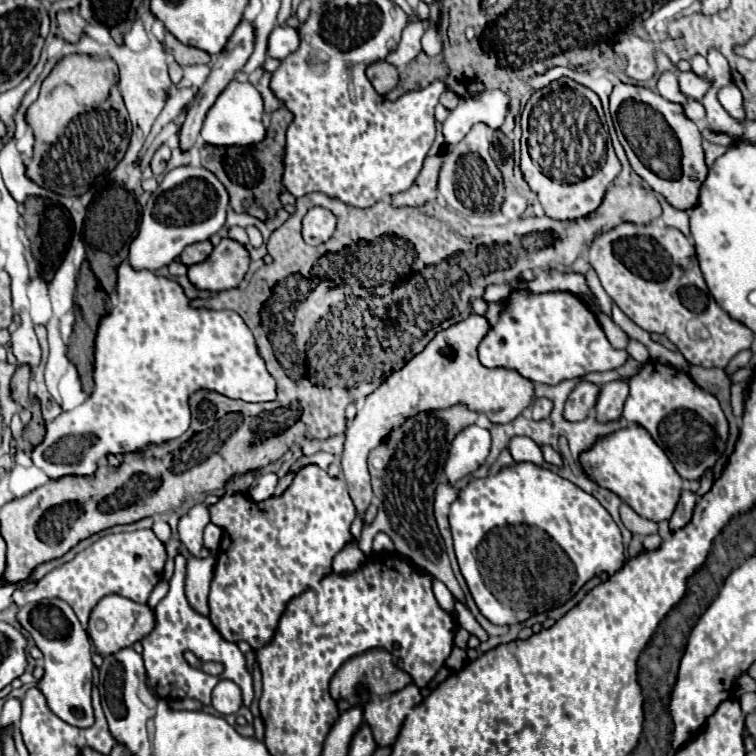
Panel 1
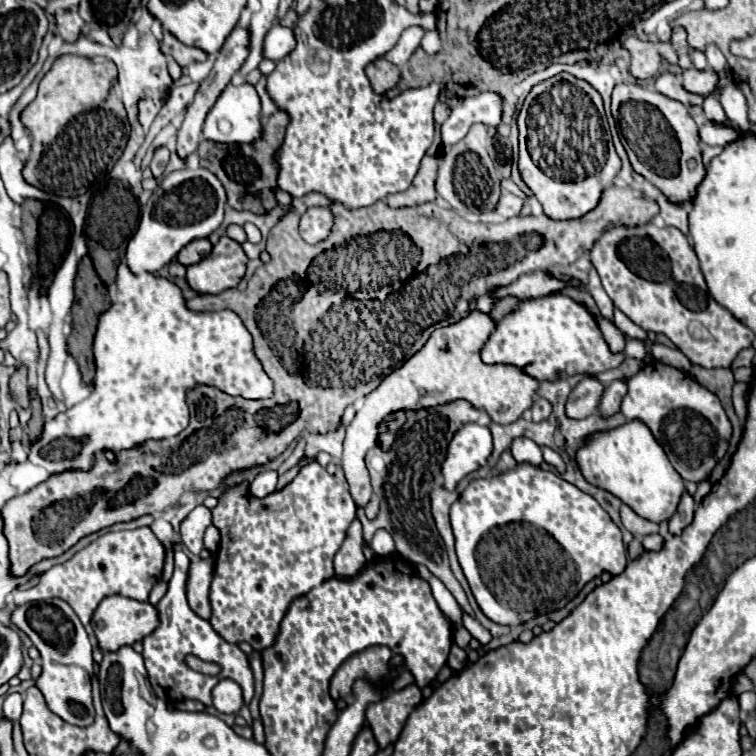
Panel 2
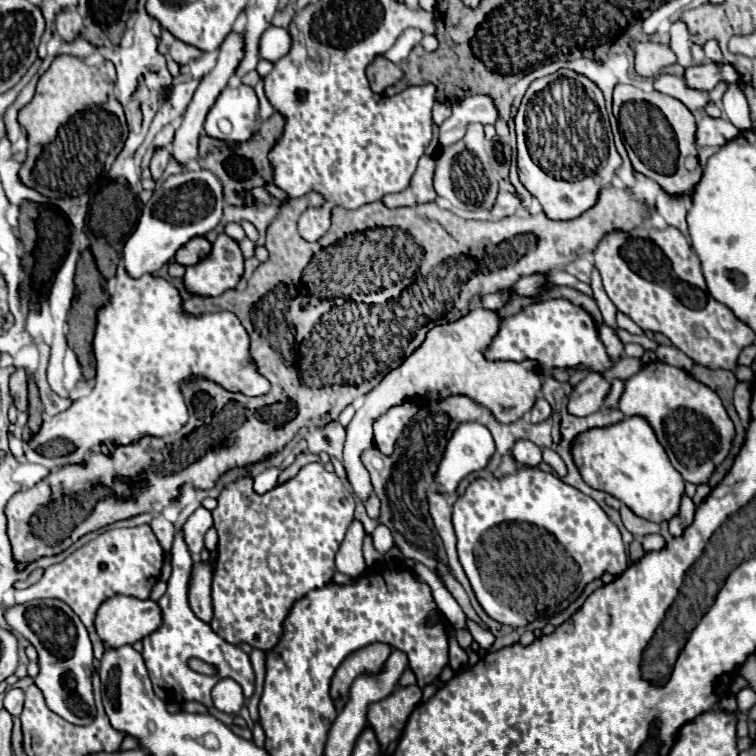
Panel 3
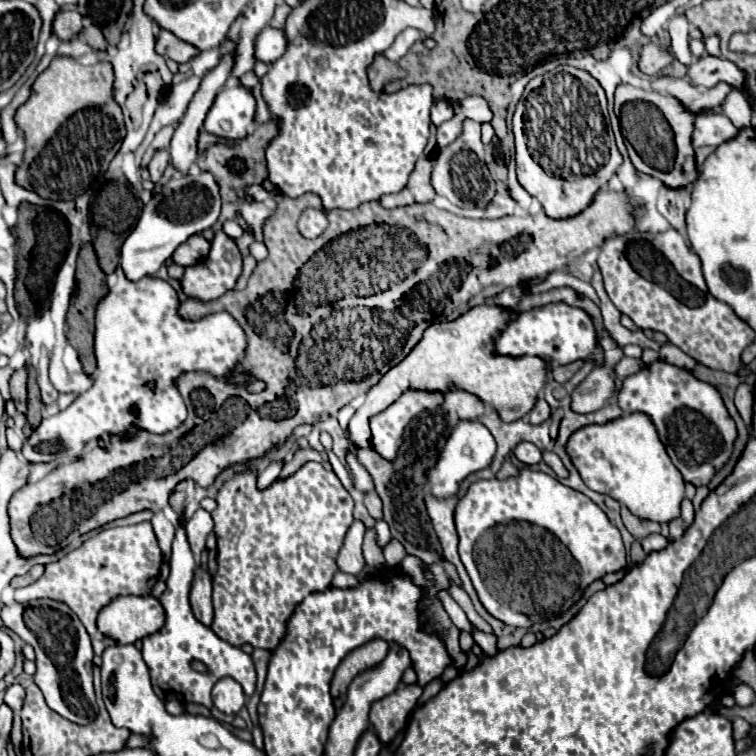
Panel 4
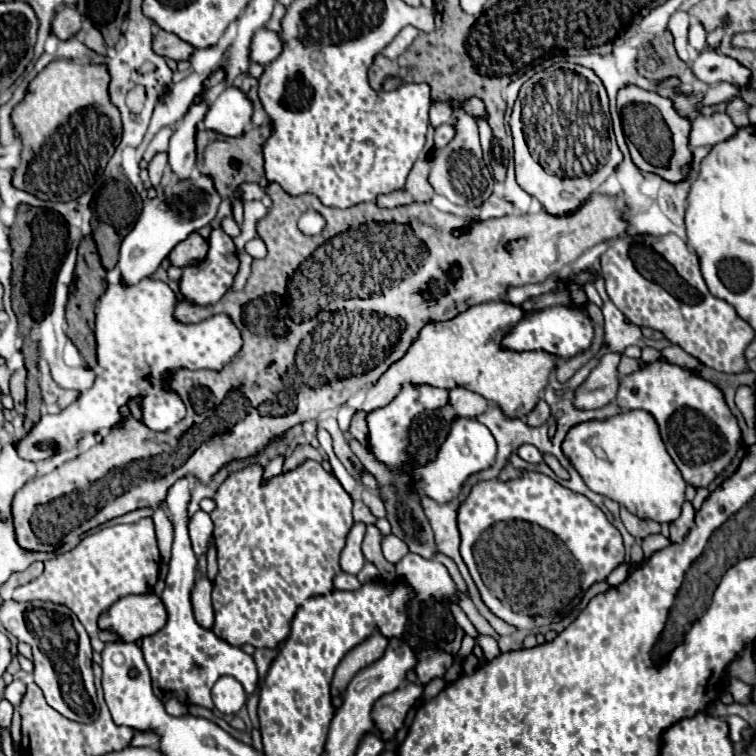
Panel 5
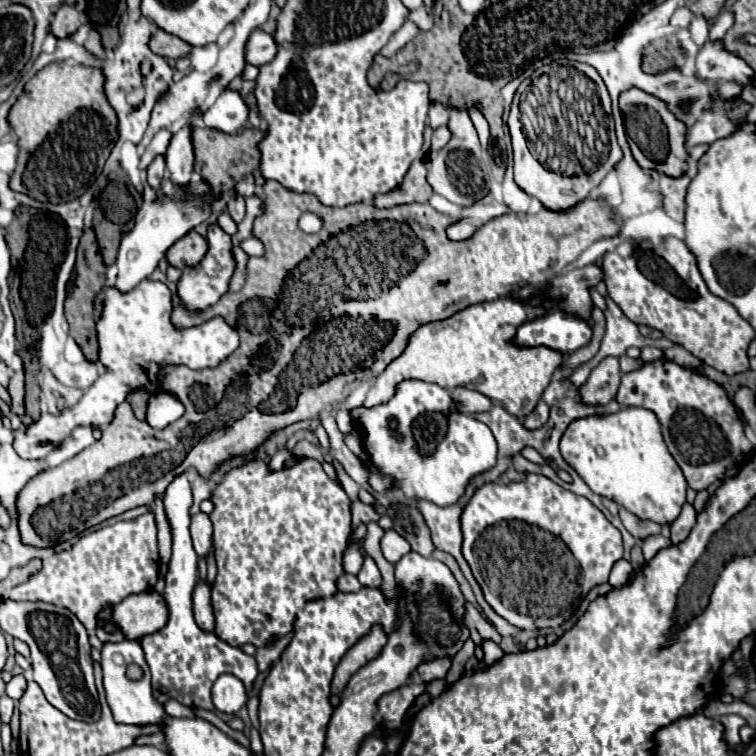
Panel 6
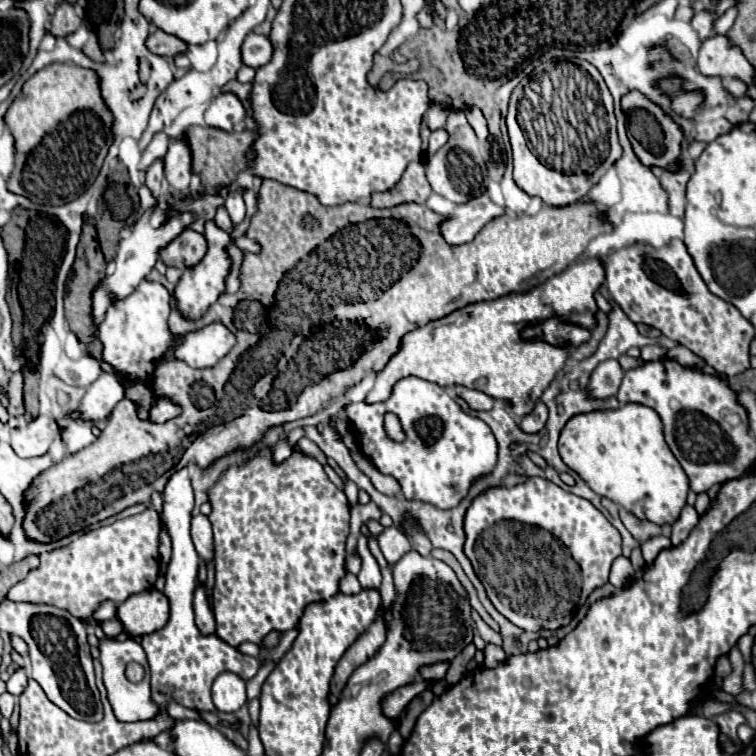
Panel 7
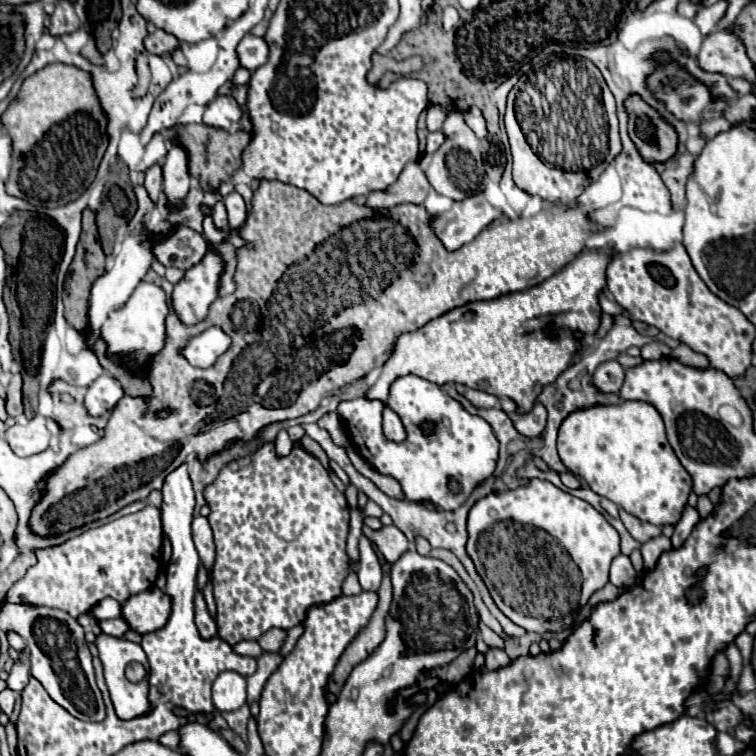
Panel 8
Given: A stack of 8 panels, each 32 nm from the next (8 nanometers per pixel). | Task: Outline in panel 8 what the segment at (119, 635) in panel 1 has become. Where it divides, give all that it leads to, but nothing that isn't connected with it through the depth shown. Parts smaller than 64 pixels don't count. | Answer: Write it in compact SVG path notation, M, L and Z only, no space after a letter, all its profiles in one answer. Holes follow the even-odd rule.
M148 588L136 596L130 596L122 604L120 616L132 632L148 634L160 630L170 616L170 598L158 588Z

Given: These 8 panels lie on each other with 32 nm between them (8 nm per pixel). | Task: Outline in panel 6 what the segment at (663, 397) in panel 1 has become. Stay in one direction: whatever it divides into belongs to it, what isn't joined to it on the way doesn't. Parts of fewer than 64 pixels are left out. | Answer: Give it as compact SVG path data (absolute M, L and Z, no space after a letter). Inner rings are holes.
M666 358L624 374L616 402L622 408L638 406L656 414L670 454L682 468L688 486L696 492L708 488L718 478L734 476L738 472L736 458L742 452L746 458L754 454L754 446L746 440L744 428L740 420L736 420L736 410L724 388L700 372L682 368Z

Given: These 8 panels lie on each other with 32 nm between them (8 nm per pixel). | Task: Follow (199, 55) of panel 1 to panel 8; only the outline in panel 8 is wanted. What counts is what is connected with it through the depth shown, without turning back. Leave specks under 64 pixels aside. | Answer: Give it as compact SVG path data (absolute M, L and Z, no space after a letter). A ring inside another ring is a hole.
M156 30L152 34L146 36L144 40L144 46L148 52L152 54L158 54L158 56L166 56L166 54L172 54L174 50L180 48L180 40L164 30Z

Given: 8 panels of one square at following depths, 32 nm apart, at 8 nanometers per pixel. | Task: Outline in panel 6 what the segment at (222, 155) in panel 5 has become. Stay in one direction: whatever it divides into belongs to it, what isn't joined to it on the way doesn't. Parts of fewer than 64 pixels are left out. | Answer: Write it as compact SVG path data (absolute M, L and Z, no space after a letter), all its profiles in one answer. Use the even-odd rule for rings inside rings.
M192 128L194 140L194 154L198 164L194 168L202 174L202 178L212 186L214 194L234 194L234 186L244 176L256 176L260 172L260 150L258 142L264 140L266 130L260 128L246 128L242 134L224 134L212 128Z

